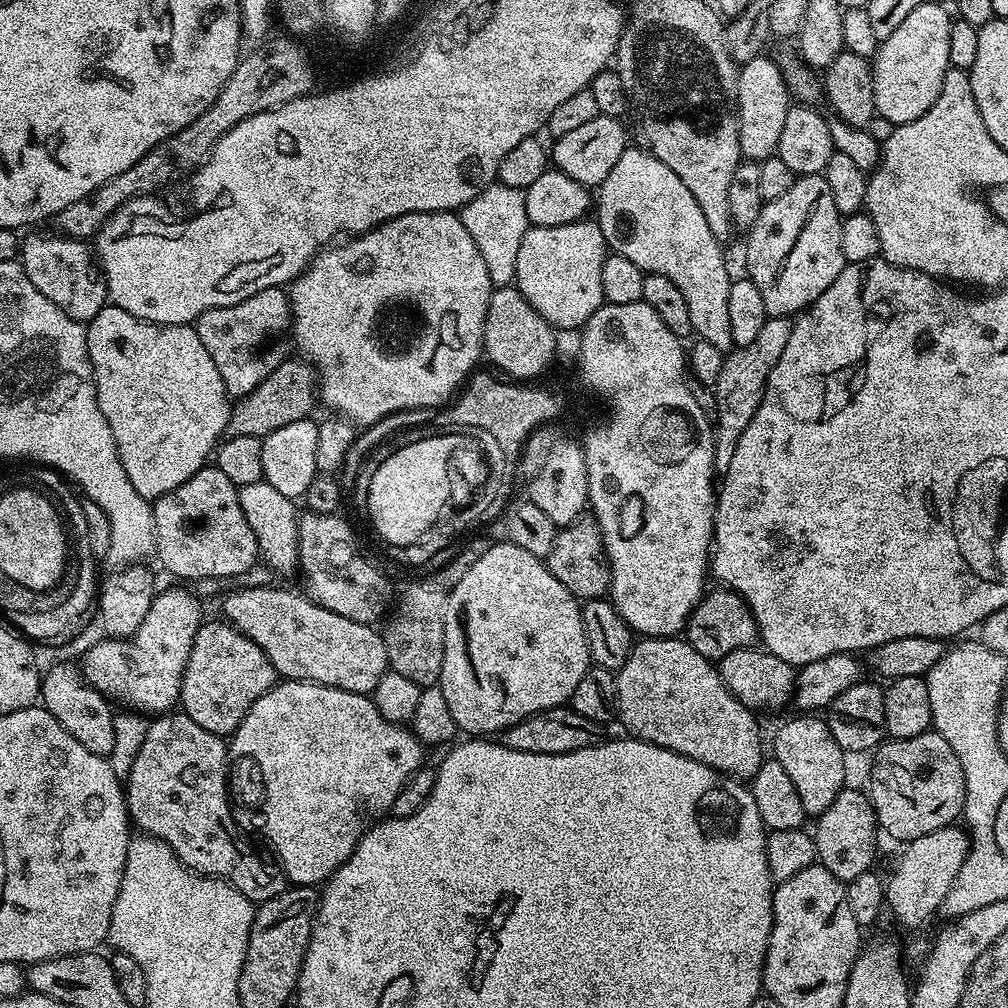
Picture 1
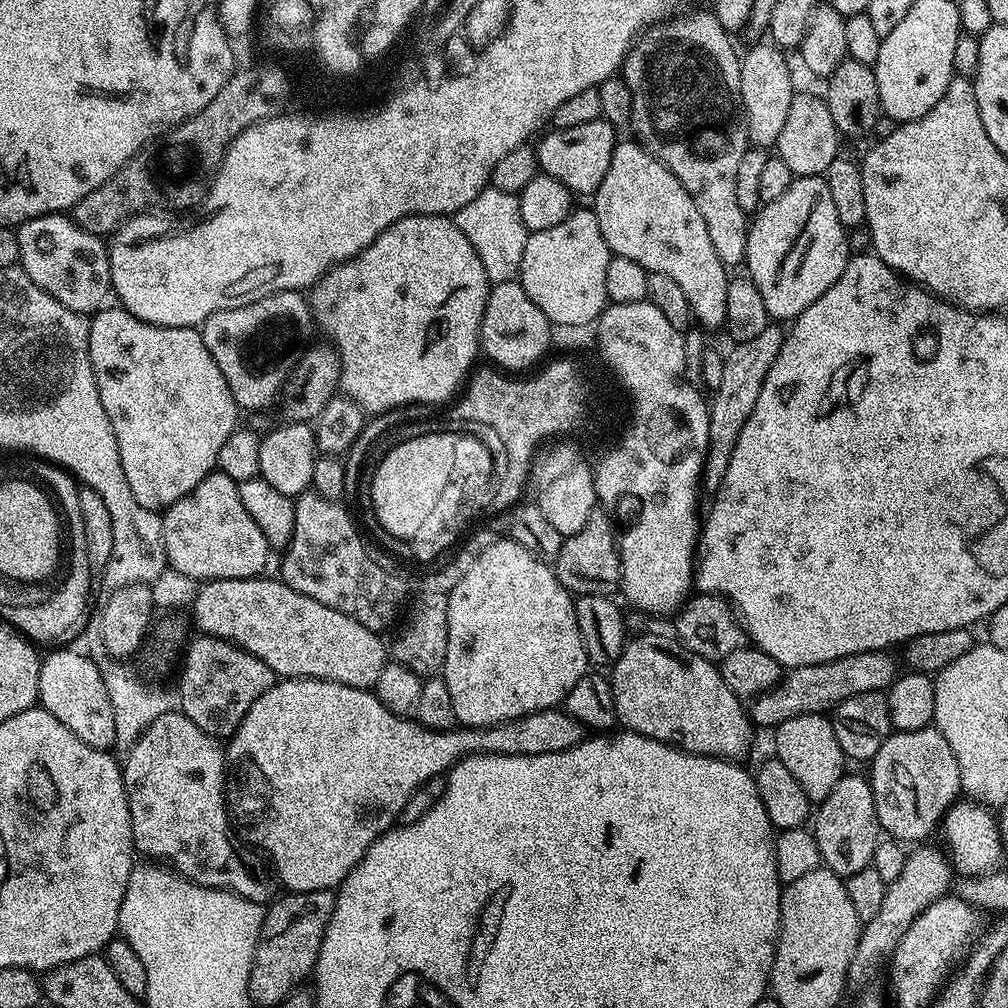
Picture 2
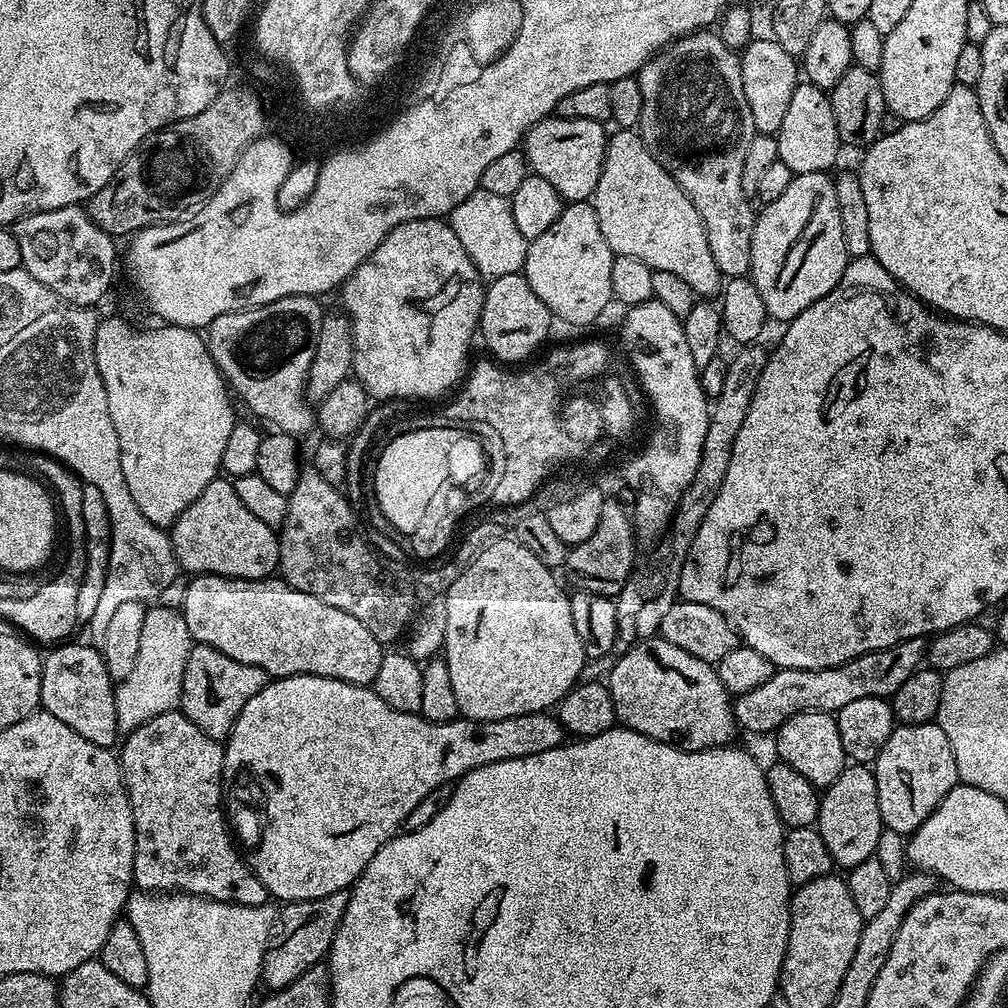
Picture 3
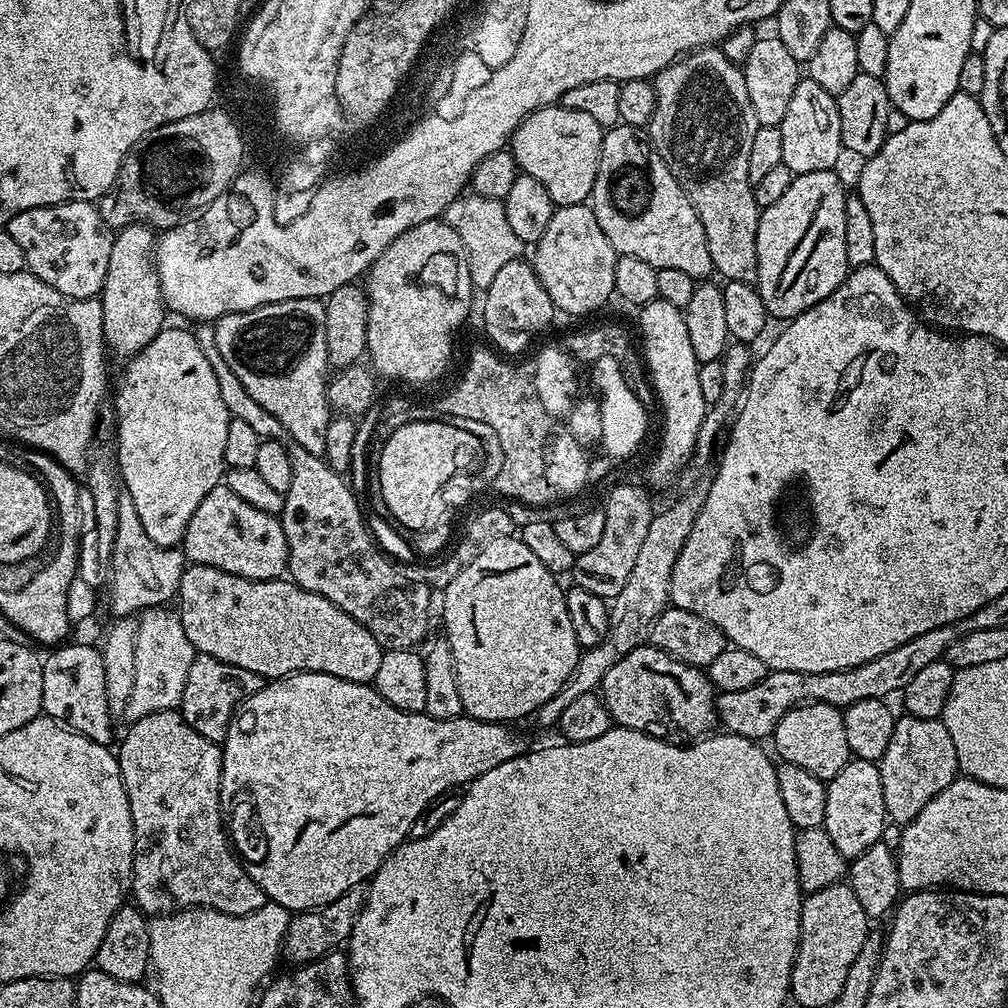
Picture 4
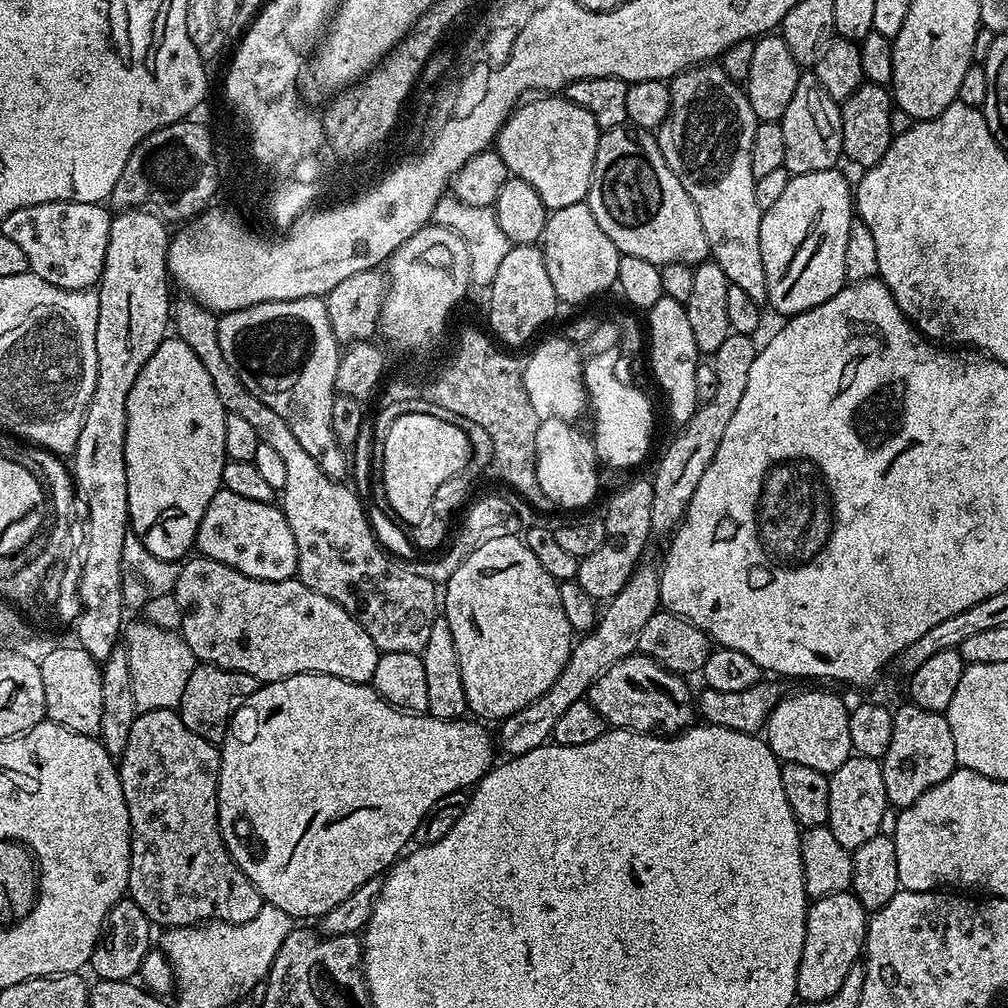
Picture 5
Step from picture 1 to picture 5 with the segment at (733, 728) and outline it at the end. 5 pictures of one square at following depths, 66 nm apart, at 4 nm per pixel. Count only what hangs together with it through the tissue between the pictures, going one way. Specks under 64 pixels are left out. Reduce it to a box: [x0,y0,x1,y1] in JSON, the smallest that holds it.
[587,654,694,734]

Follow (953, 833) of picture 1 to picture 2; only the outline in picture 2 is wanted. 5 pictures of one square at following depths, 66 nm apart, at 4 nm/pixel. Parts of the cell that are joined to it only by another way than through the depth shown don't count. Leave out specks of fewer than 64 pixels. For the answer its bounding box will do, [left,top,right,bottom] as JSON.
[848,846,954,989]

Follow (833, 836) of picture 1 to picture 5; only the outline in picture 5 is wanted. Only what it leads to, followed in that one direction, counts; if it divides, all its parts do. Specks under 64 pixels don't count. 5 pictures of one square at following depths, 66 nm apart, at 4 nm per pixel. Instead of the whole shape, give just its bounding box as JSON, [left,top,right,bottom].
[827,756,890,850]

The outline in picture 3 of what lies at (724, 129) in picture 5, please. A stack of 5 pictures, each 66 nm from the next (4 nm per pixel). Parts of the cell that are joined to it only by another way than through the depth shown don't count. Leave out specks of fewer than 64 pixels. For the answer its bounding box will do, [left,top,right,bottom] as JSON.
[638,30,758,277]

